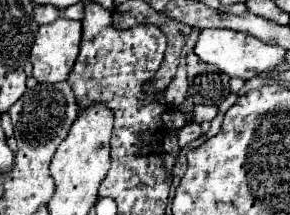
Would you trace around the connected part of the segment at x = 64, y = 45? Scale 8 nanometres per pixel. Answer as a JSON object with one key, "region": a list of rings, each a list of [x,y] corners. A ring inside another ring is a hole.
{"region":[[[66,18],[40,26],[30,50],[32,76],[38,82],[56,84],[68,78],[78,56],[80,32],[82,24]]]}

